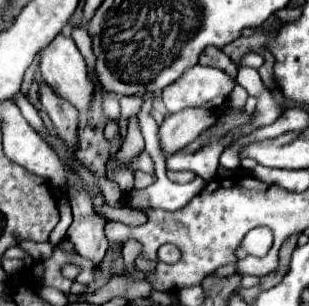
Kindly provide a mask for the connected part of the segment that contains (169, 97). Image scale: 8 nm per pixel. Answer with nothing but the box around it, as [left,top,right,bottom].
[162,64,236,114]

